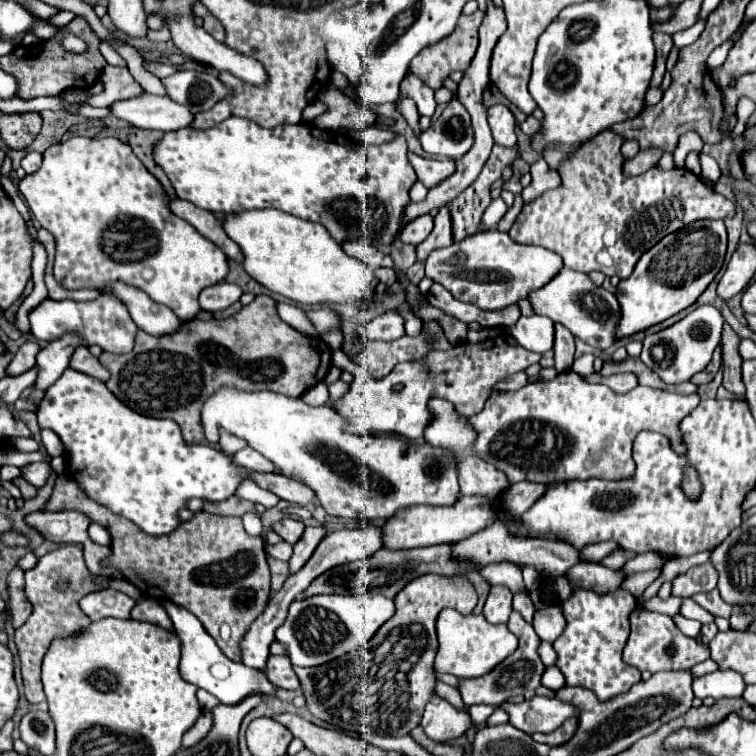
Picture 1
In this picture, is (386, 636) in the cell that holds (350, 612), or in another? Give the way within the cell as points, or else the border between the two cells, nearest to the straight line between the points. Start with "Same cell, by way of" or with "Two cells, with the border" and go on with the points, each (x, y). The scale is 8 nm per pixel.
Two cells, with the border (343, 655), (364, 647), (373, 638), (373, 635), (376, 635), (376, 632), (395, 615), (396, 607), (394, 600)

